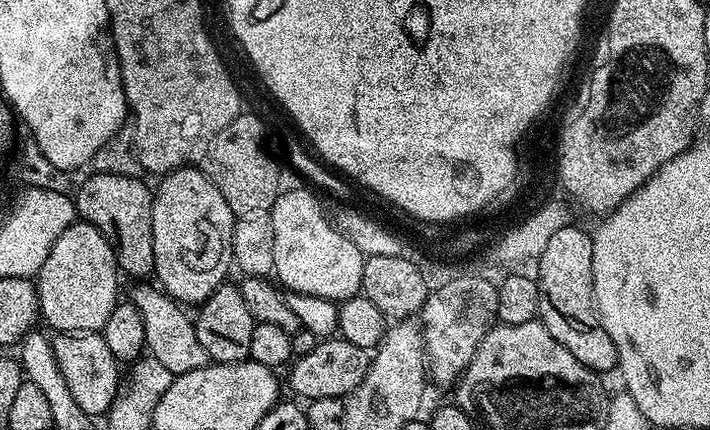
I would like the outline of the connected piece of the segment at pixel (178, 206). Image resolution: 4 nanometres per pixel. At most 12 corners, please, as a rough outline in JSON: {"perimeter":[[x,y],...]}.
{"perimeter":[[199,167],[152,197],[154,273],[181,305],[229,279],[234,217]]}

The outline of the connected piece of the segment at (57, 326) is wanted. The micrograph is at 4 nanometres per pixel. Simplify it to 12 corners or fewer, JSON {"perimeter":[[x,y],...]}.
{"perimeter":[[71,224],[34,280],[56,334],[100,332],[118,303],[116,251]]}

